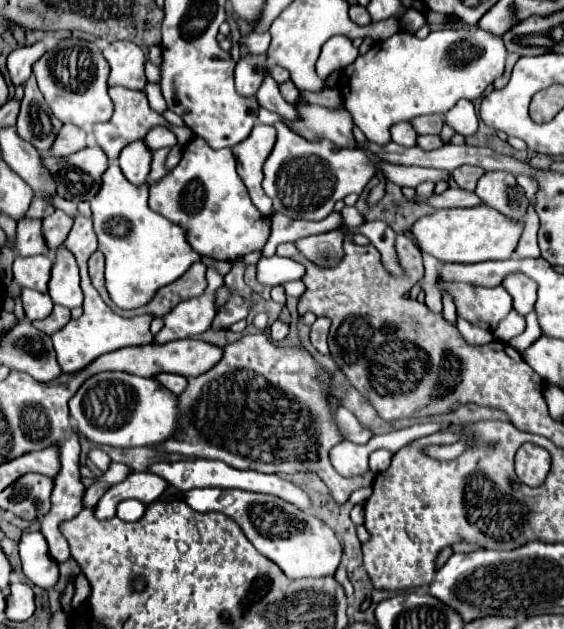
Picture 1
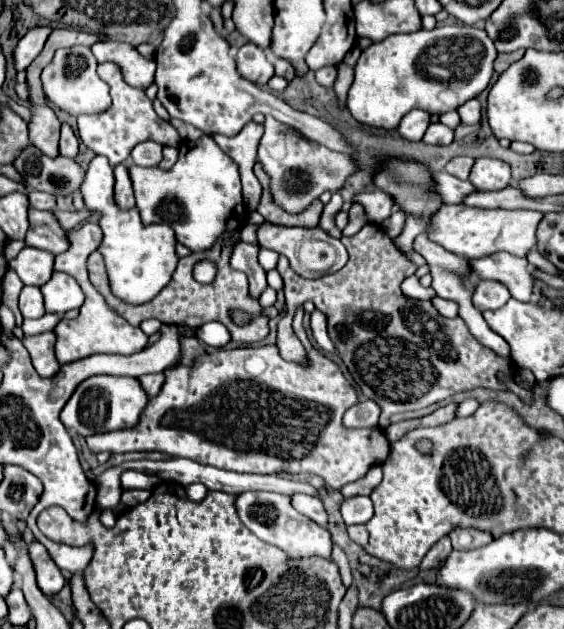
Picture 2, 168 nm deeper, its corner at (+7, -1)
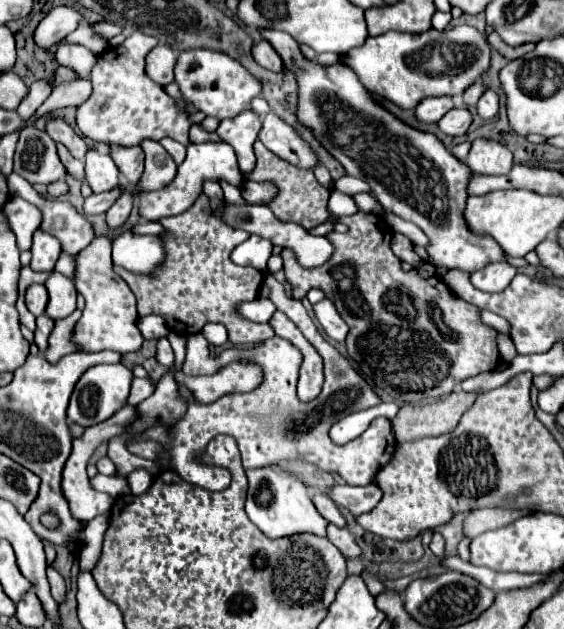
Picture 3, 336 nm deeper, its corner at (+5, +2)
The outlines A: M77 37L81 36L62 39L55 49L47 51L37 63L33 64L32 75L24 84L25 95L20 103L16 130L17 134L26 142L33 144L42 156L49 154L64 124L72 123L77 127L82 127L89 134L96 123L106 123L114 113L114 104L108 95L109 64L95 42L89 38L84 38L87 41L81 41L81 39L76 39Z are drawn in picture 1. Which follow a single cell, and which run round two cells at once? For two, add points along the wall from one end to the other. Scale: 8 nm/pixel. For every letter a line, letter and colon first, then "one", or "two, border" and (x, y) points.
A: two, border (33, 73), (35, 82), (49, 110), (63, 124)

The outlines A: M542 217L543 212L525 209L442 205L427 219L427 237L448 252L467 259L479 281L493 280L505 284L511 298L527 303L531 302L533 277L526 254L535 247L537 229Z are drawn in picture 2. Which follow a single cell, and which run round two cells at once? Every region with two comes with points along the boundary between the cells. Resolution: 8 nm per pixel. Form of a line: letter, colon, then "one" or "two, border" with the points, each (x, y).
A: two, border (525, 257), (512, 255), (505, 251), (498, 251), (491, 255), (468, 260)

